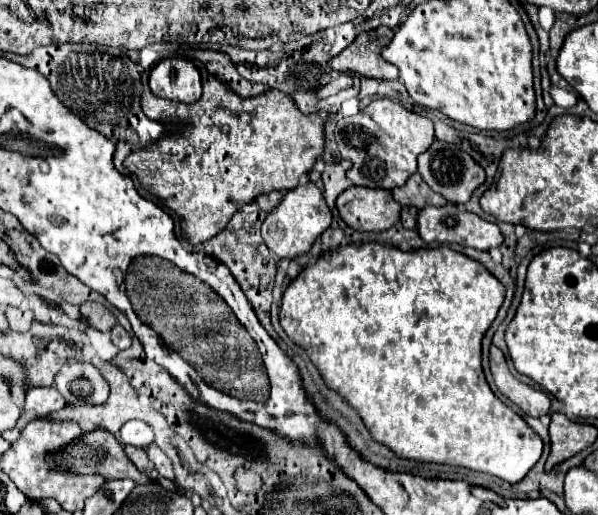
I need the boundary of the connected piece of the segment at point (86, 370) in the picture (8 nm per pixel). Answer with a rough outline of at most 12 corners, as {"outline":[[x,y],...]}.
{"outline":[[91,363],[65,365],[55,387],[67,403],[99,405],[109,383]]}

